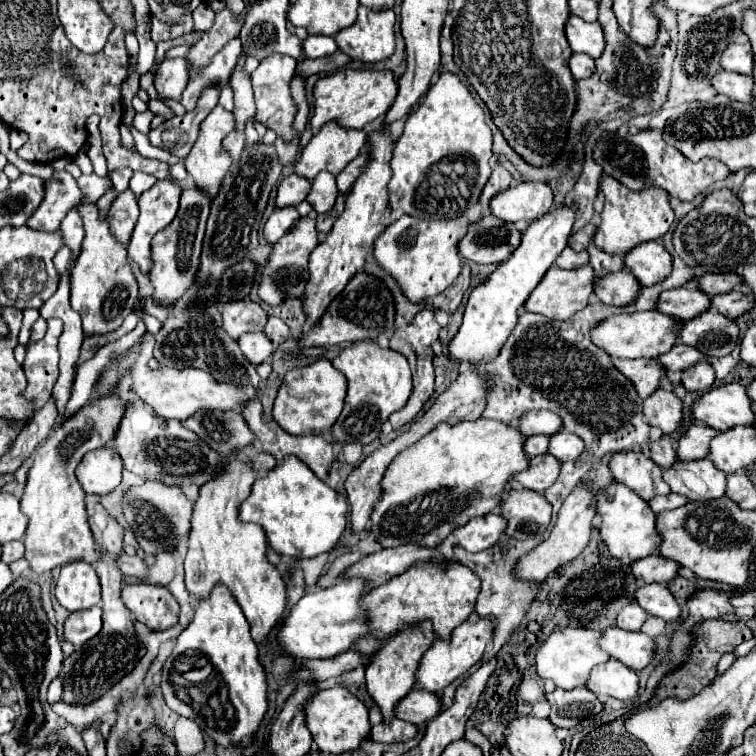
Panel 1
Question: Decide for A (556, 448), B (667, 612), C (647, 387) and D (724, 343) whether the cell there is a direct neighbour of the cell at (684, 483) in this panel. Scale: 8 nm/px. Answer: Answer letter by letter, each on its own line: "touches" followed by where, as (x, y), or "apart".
A: apart
B: apart
C: apart
D: apart

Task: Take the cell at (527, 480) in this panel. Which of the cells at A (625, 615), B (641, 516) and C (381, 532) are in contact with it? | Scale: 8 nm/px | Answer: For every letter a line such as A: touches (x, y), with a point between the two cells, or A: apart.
A: apart
B: apart
C: touches (521, 470)

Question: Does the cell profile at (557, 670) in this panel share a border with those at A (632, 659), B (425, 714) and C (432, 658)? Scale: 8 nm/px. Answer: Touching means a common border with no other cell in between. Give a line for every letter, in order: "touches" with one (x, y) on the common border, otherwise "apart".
A: touches (600, 646)
B: apart
C: apart

